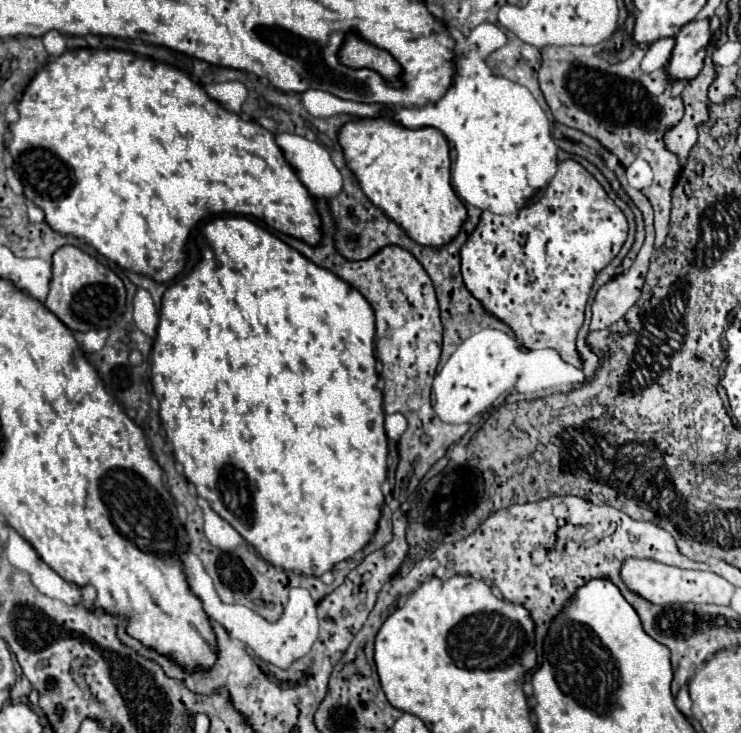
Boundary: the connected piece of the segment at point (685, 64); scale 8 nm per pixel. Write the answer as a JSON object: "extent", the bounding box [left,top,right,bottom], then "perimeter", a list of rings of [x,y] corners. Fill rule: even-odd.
{"extent":[668,20,712,80],"perimeter":[[[692,20],[676,36],[676,46],[668,62],[668,74],[676,80],[690,80],[700,74],[706,50],[712,40],[710,20]]]}

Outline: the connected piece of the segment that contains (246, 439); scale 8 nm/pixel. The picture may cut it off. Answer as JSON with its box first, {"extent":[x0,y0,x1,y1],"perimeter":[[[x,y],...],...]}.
{"extent":[152,216,388,576],"perimeter":[[[224,216],[224,218],[216,218],[212,222],[208,222],[202,228],[202,262],[194,268],[192,274],[188,274],[186,278],[182,278],[180,282],[176,282],[174,286],[170,286],[164,296],[162,296],[162,308],[160,308],[160,324],[158,324],[158,334],[156,334],[156,342],[152,348],[152,386],[154,386],[154,396],[160,402],[160,420],[162,426],[166,430],[166,438],[174,448],[174,458],[182,464],[184,476],[196,486],[196,492],[200,498],[208,500],[212,510],[222,516],[250,546],[252,550],[264,558],[268,564],[278,566],[282,570],[290,570],[290,572],[300,572],[304,576],[322,576],[324,572],[332,570],[338,562],[350,560],[356,552],[360,552],[376,534],[378,528],[378,520],[380,520],[380,508],[384,504],[384,494],[382,494],[382,482],[386,480],[386,458],[388,458],[388,438],[384,432],[384,408],[382,408],[382,390],[378,388],[378,374],[376,374],[376,360],[374,360],[374,312],[368,304],[368,300],[356,290],[352,288],[348,282],[340,280],[336,274],[328,272],[326,268],[316,266],[314,262],[306,260],[300,252],[296,252],[294,248],[290,248],[288,244],[284,244],[280,238],[276,238],[274,234],[270,234],[268,230],[260,228],[258,224],[254,224],[252,220],[244,218],[244,216]]]}

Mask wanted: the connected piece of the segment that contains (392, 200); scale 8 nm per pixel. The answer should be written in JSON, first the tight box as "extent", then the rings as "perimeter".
{"extent":[340,116,466,248],"perimeter":[[[390,116],[360,118],[340,128],[340,144],[346,164],[356,174],[364,194],[398,222],[412,240],[438,248],[458,234],[466,220],[466,208],[452,190],[450,146],[440,130],[408,130]]]}

